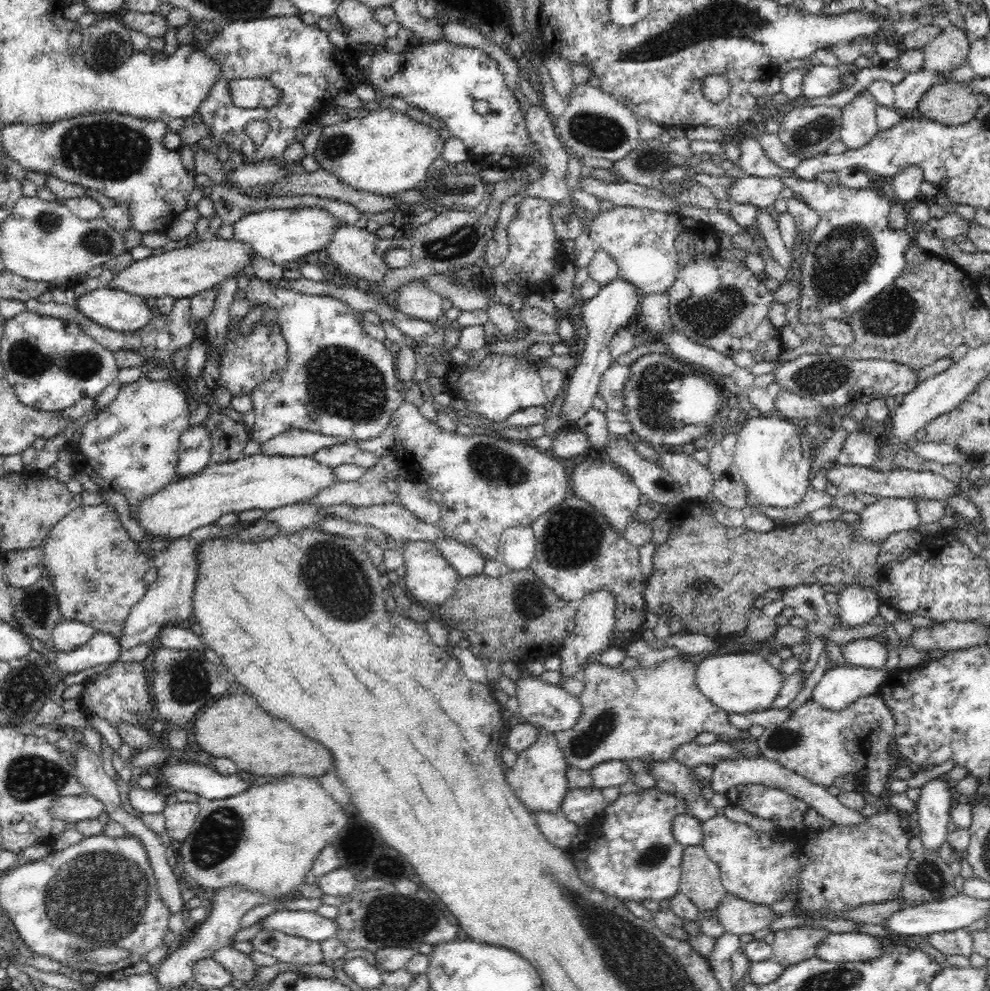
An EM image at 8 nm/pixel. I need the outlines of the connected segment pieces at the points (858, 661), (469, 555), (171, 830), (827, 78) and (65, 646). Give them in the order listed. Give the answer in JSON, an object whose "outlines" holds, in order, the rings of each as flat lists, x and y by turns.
{"outlines":[[[862,638,842,644,842,656,851,666,886,670,887,650,873,638]],[[438,539,431,543,442,553,442,556,461,577,483,573,486,559,475,548,454,539]],[[182,798,163,810,165,828,170,839,180,844,191,833,200,806,196,802,184,801]],[[813,62,807,68,802,81,802,92,805,97,832,96,843,90,842,74,837,67,826,66]],[[64,620,58,622,53,631,53,645,60,652,74,652,82,648,95,634,95,629,78,620]]]}

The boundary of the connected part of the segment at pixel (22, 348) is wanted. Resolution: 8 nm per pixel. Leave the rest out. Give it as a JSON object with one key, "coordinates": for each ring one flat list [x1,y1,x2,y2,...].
{"coordinates":[[28,311,4,320,1,359,5,377,14,388,20,402,40,412,61,411,82,399,100,396,104,388,117,380,120,369,114,361,113,352,98,344,76,323]]}

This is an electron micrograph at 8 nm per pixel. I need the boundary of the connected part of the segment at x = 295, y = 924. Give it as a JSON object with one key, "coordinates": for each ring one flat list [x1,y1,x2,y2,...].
{"coordinates":[[283,908,260,919,259,923,266,930,278,930,318,942,336,938,337,933,335,920,322,917,316,911,302,912]]}

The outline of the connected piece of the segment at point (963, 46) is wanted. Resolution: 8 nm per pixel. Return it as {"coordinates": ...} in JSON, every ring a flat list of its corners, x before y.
{"coordinates":[[950,24,922,49,923,68,933,73,956,70,966,62,970,45,967,32]]}

